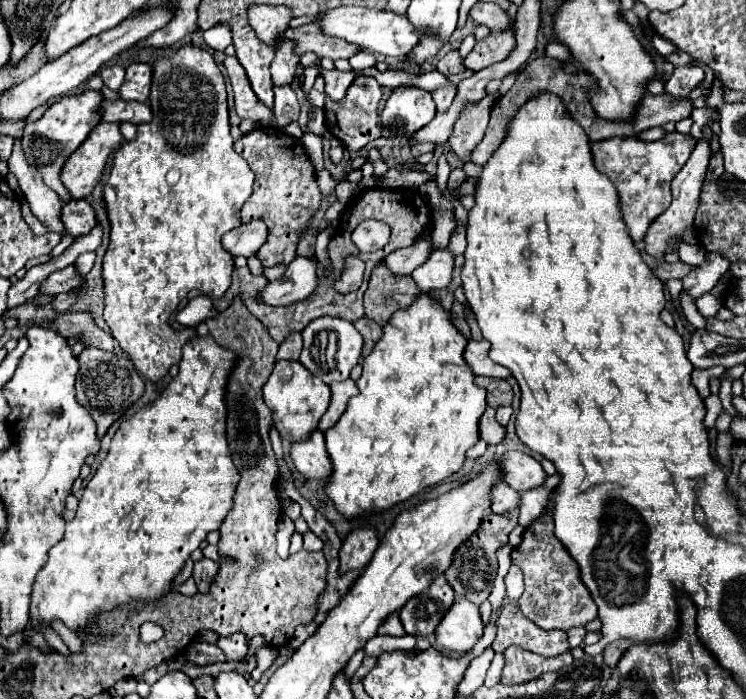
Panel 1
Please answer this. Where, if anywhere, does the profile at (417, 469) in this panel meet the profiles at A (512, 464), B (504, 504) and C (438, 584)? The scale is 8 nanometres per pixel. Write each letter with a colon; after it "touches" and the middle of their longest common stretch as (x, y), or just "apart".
A: apart
B: apart
C: apart

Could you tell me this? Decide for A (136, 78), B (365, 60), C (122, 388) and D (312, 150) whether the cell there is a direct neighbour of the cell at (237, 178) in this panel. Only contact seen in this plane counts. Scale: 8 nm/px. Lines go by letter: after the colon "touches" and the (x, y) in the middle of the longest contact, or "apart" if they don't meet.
A: touches (150, 83)
B: apart
C: touches (134, 366)
D: apart

